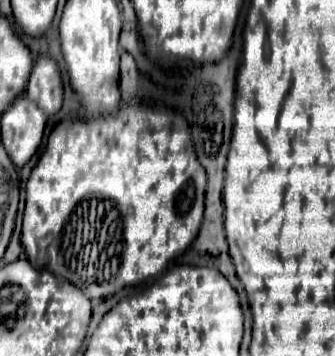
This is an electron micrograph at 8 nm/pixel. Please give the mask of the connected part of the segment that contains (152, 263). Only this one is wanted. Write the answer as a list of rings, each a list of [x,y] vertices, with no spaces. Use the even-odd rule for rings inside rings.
[[[130,101],[116,113],[74,119],[54,127],[26,185],[22,245],[34,267],[36,247],[46,247],[48,271],[68,279],[90,299],[108,297],[126,285],[136,285],[162,273],[168,261],[180,255],[196,239],[204,213],[204,191],[206,171],[196,157],[184,115],[166,107]],[[84,199],[108,199],[108,203],[116,203],[120,223],[124,223],[124,251],[120,251],[120,255],[96,255],[96,267],[60,267],[60,263],[64,263],[64,259],[60,259],[60,247],[64,247],[64,227],[68,227],[68,219],[72,219],[76,203],[84,203]]]

